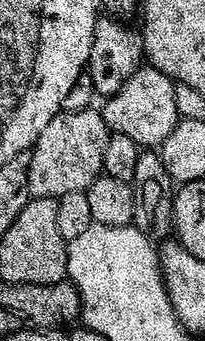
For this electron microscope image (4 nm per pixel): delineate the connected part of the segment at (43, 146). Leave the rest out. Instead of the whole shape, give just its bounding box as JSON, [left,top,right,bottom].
[27,108,109,198]

